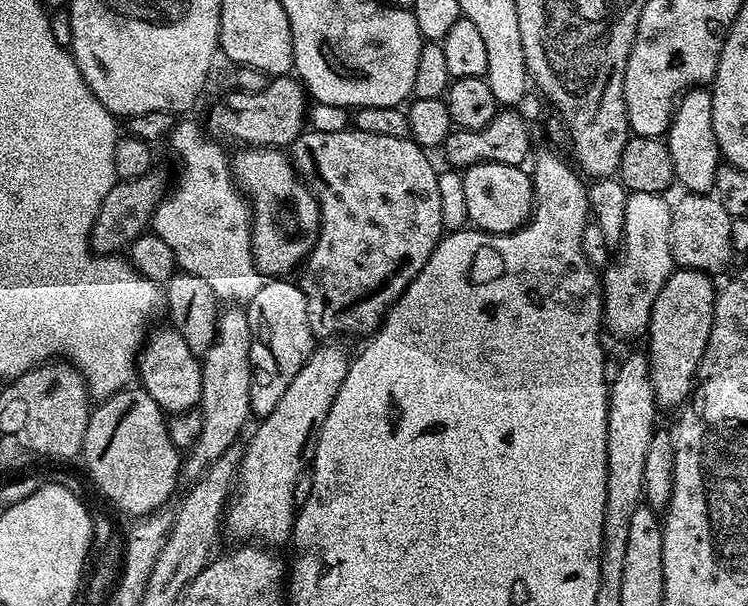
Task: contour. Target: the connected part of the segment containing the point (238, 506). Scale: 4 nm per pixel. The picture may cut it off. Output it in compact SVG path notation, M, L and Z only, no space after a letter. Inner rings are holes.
M320 342L315 345L310 354L310 358L302 366L302 370L298 370L298 374L294 374L294 382L290 382L290 386L286 386L286 394L282 394L282 398L278 401L278 406L274 406L274 410L270 410L270 414L263 417L259 421L260 424L256 428L256 433L249 438L248 444L243 447L244 457L240 459L240 470L236 474L236 483L234 485L234 495L229 501L228 507L224 513L224 519L222 521L223 527L226 532L229 532L233 536L233 541L236 542L259 542L264 546L276 546L272 544L284 544L287 545L292 539L292 527L296 524L296 514L298 511L298 505L294 502L294 482L298 482L298 474L305 471L306 468L306 457L309 455L310 449L314 444L314 437L320 433L322 426L326 422L328 417L328 411L330 406L334 406L334 398L338 398L338 390L342 390L342 382L346 378L348 373L348 365L350 363L350 355L343 348L342 345L336 344L340 342Z

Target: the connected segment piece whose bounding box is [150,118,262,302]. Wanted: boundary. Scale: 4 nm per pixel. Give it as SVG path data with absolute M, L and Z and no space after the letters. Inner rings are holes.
M188 118L177 119L170 133L172 152L180 159L176 189L171 189L152 213L151 231L174 250L183 271L198 274L208 283L217 301L246 302L258 294L262 283L252 253L249 201L233 177L229 155L220 149L223 147L208 135L201 121L184 119Z

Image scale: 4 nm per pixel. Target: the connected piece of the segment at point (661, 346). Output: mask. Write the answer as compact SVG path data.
M676 268L670 274L666 286L662 286L662 294L658 294L654 302L646 331L646 355L656 403L661 409L679 409L691 397L692 389L698 383L696 371L700 369L702 354L706 354L712 319L716 317L714 306L718 288L712 285L712 280L713 277L707 272Z

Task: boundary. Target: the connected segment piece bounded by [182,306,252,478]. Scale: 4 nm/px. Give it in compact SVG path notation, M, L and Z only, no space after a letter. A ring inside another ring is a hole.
M228 306L220 313L216 324L216 337L210 347L202 353L202 398L198 411L202 418L202 430L196 444L187 453L182 464L185 477L199 478L224 451L241 438L244 423L252 416L250 386L252 385L252 363L250 362L250 326L248 314L243 307Z

